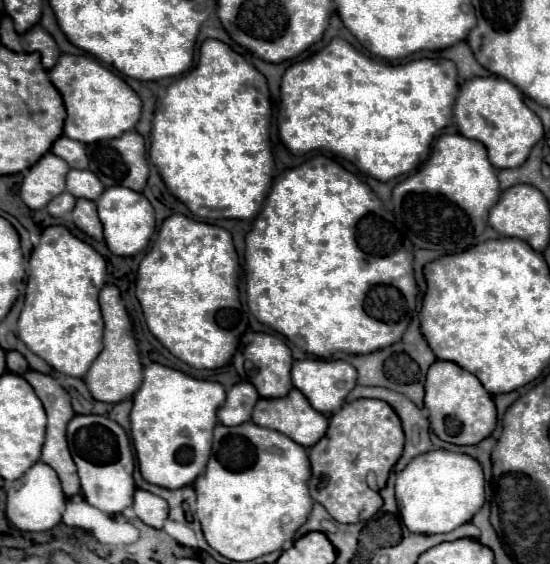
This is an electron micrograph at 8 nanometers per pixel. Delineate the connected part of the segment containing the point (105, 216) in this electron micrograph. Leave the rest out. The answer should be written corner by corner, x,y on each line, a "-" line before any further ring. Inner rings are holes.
112,186
102,192
96,206
98,206
100,222
104,226
104,238
112,254
134,256
148,246
154,234
154,208
150,206
144,194
128,190
124,186

